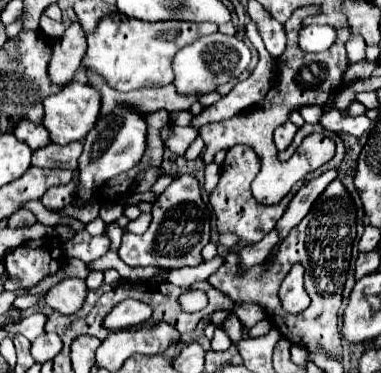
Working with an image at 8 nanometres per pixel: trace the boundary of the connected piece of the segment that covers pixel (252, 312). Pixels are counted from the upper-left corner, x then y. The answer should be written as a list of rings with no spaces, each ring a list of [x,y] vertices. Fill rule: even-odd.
[[[236,304],[234,306],[234,314],[242,320],[242,324],[246,324],[248,328],[252,328],[256,322],[260,322],[262,318],[266,318],[266,314],[262,312],[262,308],[258,308],[258,304]]]

